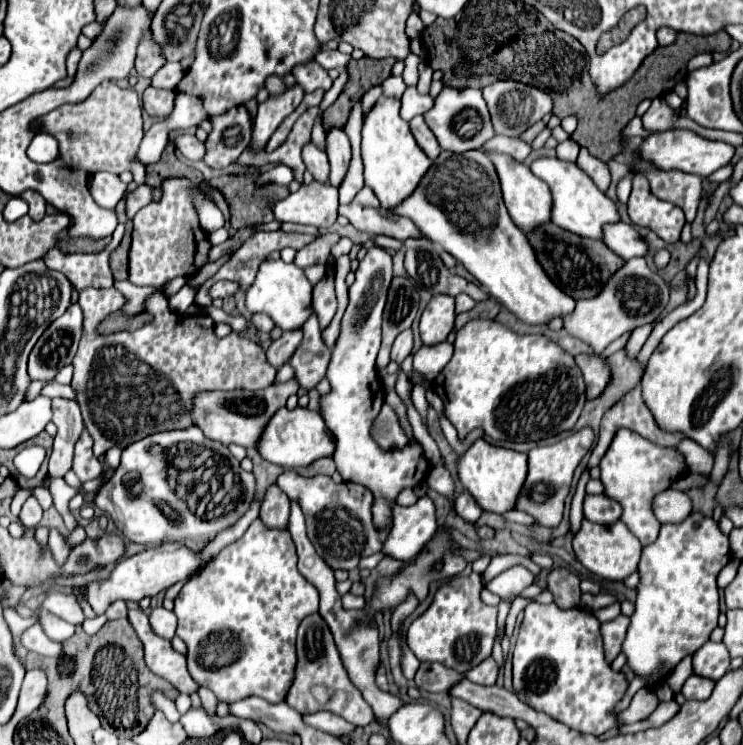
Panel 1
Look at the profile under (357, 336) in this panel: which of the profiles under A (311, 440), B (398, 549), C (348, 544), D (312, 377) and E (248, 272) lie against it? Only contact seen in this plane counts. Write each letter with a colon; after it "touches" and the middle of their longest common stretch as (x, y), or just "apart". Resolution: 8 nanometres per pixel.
A: touches (330, 432)
B: touches (392, 515)
C: touches (371, 503)
D: touches (328, 363)
E: apart

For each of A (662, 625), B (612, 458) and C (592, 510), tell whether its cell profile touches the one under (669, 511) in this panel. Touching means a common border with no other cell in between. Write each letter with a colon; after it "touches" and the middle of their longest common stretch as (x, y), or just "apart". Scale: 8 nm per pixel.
A: touches (680, 522)
B: touches (652, 506)
C: apart

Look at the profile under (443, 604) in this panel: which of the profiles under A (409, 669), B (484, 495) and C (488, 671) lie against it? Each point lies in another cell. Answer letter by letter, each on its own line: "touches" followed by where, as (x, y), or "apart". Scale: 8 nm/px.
A: touches (412, 652)
B: apart
C: touches (478, 664)

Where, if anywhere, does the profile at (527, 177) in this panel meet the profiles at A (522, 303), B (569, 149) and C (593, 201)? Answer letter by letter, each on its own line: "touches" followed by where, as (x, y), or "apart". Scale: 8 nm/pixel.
A: touches (504, 200)
B: apart
C: touches (548, 189)

